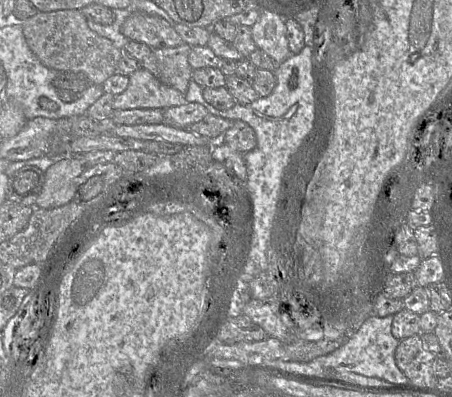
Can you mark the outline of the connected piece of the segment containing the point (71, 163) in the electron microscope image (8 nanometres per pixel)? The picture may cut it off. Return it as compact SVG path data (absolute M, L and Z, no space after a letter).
M60 156L45 171L42 190L34 207L52 209L64 206L73 201L76 193L76 178L86 169L77 156Z

